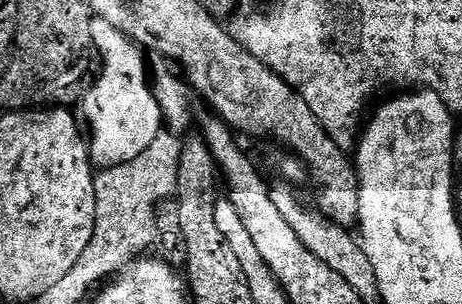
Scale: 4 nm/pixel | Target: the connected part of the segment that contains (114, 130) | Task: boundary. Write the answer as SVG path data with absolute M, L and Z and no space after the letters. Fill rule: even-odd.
M96 21L93 25L94 33L98 35L106 51L112 51L110 81L118 79L118 83L116 81L110 83L110 91L89 86L84 99L84 115L88 118L87 130L90 132L92 166L103 169L124 165L126 162L134 161L140 153L144 153L154 141L154 137L162 130L164 115L160 112L156 93L150 82L149 64L146 59L144 63L144 55L140 52L143 50L139 46L132 45L124 55L122 45L128 45L130 41L124 32L114 29L110 21ZM102 35L112 35L112 37L102 37ZM114 57L122 58L114 59Z

